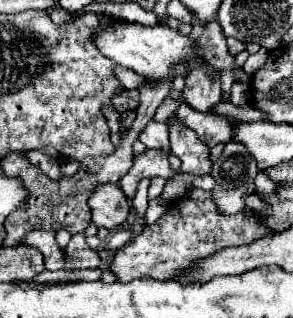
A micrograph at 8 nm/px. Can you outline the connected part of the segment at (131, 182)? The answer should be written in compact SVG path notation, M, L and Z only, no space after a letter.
M146 150L138 156L134 156L134 164L128 170L128 174L118 182L118 186L124 190L126 198L134 198L136 194L136 184L142 178L154 178L154 176L162 176L162 178L172 178L174 170L170 168L168 162L168 154L166 150Z

